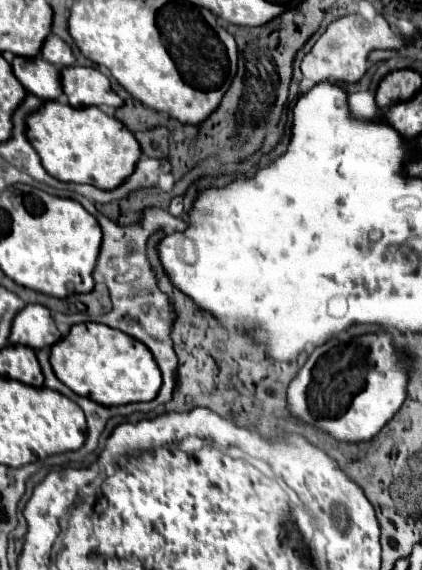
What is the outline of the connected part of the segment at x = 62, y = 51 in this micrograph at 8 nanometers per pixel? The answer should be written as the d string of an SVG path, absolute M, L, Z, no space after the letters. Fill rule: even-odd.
M49 35L45 41L43 41L43 47L41 47L41 53L39 53L45 61L57 65L57 67L69 67L75 63L75 57L73 57L73 51L67 43L63 43L57 35Z

